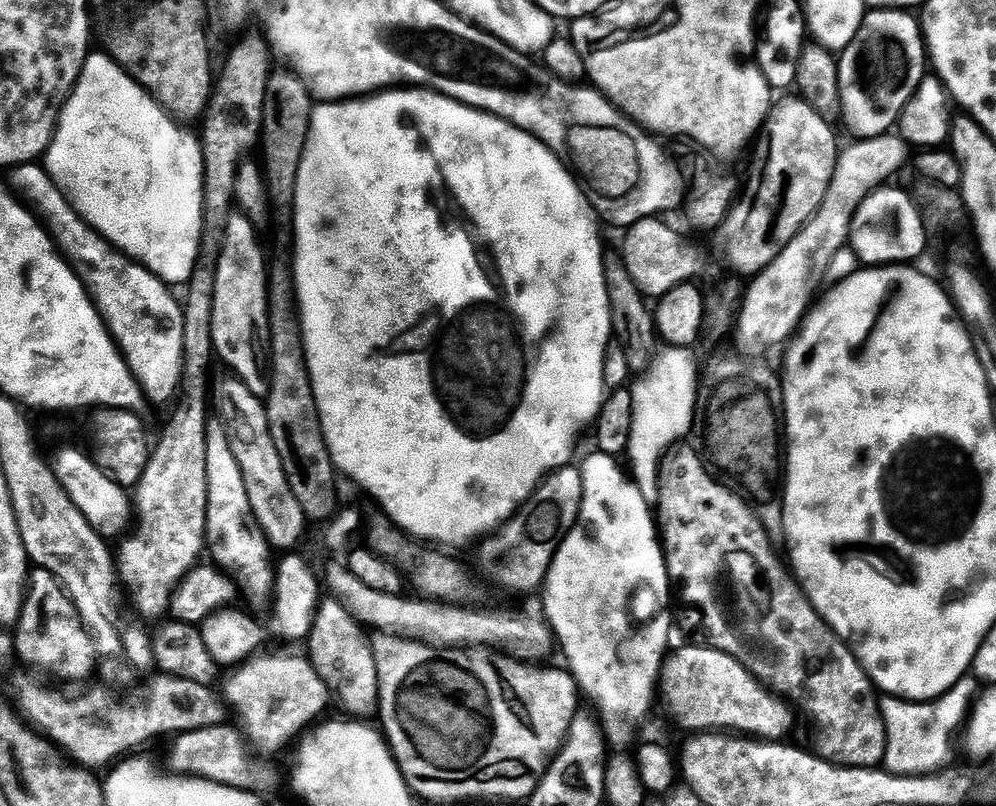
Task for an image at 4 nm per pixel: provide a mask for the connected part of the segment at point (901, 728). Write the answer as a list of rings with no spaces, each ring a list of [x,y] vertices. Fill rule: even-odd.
[[[972,678],[959,680],[951,690],[931,702],[913,702],[885,695],[880,700],[880,713],[888,735],[883,763],[885,771],[894,776],[922,776],[941,771],[952,748],[952,731],[965,723],[977,696],[978,687]],[[942,716],[947,719],[944,725]]]

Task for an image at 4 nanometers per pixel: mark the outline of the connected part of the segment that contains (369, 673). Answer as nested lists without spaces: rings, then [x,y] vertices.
[[[324,598],[319,601],[311,632],[306,639],[307,659],[315,666],[324,687],[335,699],[336,696],[340,699],[341,706],[352,715],[349,717],[360,722],[371,721],[369,719],[377,715],[380,706],[378,670],[369,637],[364,635],[361,625],[335,598]]]

